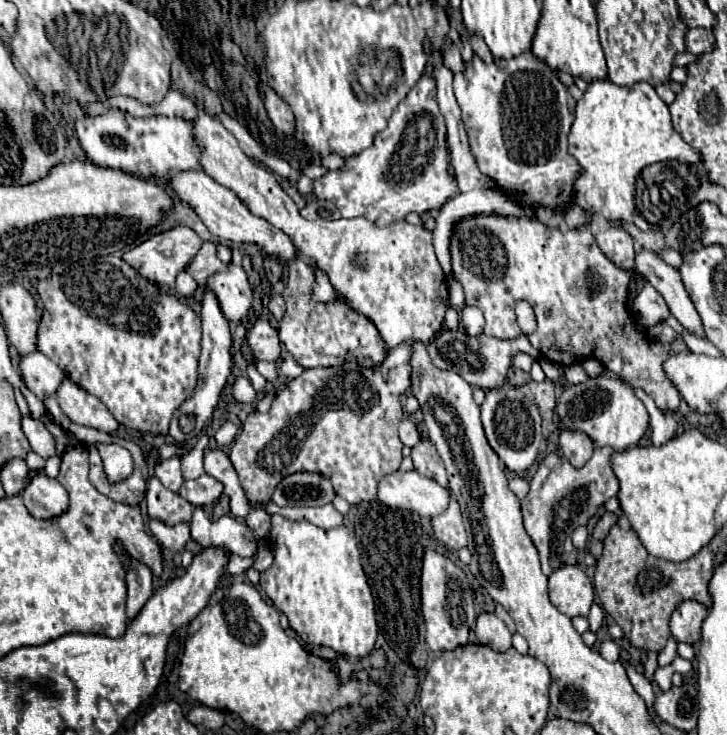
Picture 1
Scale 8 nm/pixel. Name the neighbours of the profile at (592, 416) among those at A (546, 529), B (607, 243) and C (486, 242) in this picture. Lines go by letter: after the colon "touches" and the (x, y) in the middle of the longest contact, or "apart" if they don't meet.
A: touches (605, 445)
B: apart
C: touches (625, 381)

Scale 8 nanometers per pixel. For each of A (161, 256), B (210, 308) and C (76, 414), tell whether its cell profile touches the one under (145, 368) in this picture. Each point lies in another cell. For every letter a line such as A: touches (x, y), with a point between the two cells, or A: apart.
A: touches (143, 277)
B: touches (197, 375)
C: touches (95, 396)

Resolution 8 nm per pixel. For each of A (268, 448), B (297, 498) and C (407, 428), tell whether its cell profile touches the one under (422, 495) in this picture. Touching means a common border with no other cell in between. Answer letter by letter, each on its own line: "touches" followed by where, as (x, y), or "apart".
A: touches (381, 479)
B: apart
C: apart

